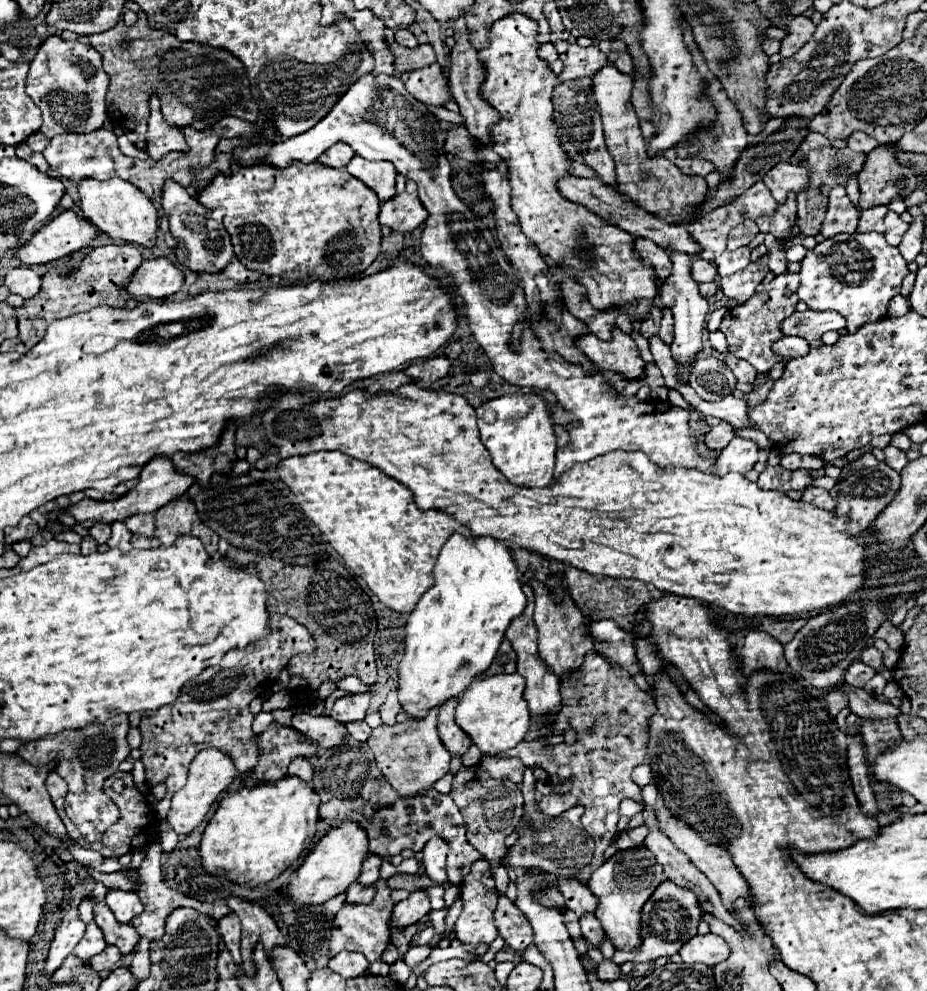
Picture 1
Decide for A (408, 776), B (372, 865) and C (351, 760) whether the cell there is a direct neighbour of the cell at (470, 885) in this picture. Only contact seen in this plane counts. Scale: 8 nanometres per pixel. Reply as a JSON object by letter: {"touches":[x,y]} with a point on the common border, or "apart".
{"A":"apart","B":"apart","C":{"touches":[469,870]}}

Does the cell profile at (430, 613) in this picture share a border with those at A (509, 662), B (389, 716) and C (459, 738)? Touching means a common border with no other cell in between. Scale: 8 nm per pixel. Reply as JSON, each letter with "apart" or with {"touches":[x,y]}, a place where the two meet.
{"A":{"touches":[493,658]},"B":{"touches":[398,699]},"C":{"touches":[448,699]}}

